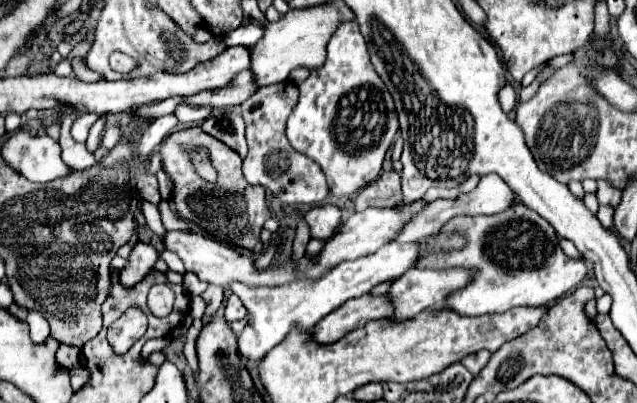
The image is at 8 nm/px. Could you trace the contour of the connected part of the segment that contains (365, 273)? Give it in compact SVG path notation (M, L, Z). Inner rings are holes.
M459 232L453 234L433 234L427 238L427 242L421 246L413 244L399 244L399 242L391 242L385 244L379 252L359 258L359 260L349 260L349 262L341 262L337 266L333 266L327 274L323 274L319 280L295 280L291 284L285 286L277 286L277 288L249 288L241 282L231 282L229 288L233 294L237 294L245 308L247 308L247 326L243 330L243 334L239 336L239 352L251 360L259 360L263 358L275 344L279 344L283 340L283 336L287 336L287 332L291 330L293 322L303 328L309 330L313 328L323 316L327 316L331 310L339 308L345 300L349 298L357 298L363 294L369 294L373 286L387 282L387 280L397 280L399 276L403 276L407 270L415 268L417 262L421 258L433 256L433 254L449 254L453 250L461 250L467 244L467 238Z

